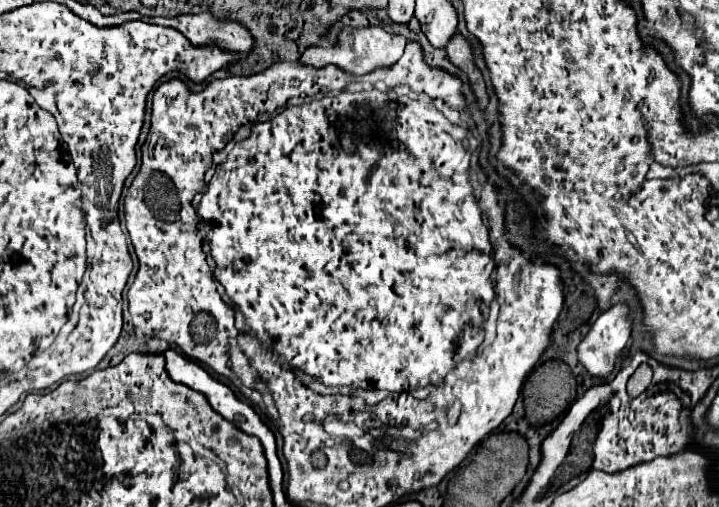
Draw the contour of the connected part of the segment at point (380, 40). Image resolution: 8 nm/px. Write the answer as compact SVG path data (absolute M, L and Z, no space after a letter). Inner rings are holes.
M375 26L375 28L355 28L355 30L343 28L341 34L339 34L339 44L333 44L329 48L323 48L323 46L307 48L303 52L303 56L299 58L299 62L305 64L305 66L315 66L315 68L325 68L329 64L335 64L343 72L363 76L363 74L369 74L377 68L389 68L393 62L397 62L403 56L405 44L407 42L405 42L403 36L387 34L387 30L383 30L379 26Z

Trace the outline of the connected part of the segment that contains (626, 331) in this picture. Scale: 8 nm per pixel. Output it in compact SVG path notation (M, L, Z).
M625 304L603 312L577 346L577 358L589 376L607 380L615 368L617 356L629 342L631 318Z

